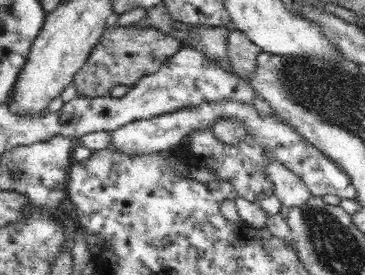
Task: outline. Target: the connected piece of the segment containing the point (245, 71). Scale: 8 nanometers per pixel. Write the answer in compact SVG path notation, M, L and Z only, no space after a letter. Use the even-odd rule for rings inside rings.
M240 30L229 32L226 36L226 59L232 72L248 80L258 68L258 57L262 48L254 44Z

